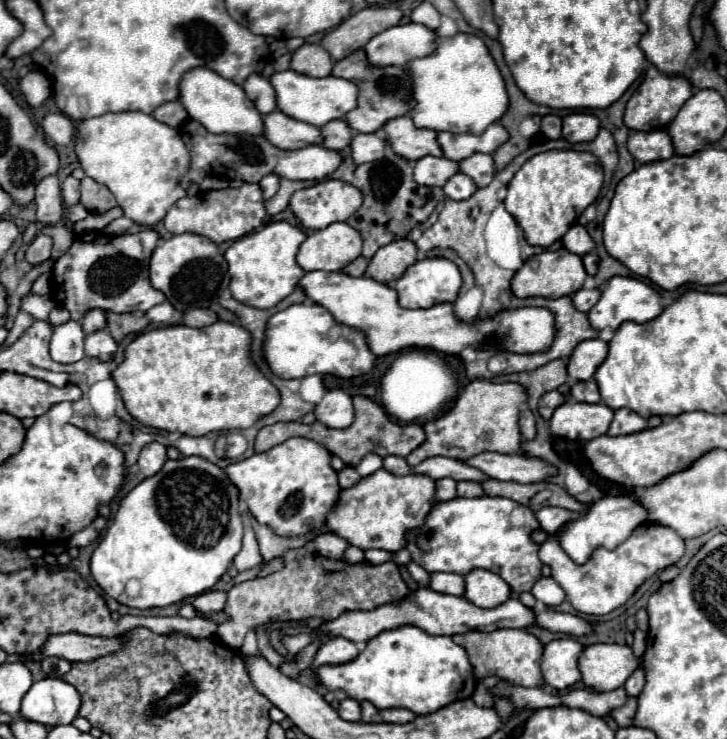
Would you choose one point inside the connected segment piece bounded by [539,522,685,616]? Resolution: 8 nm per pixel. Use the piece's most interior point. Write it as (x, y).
(610, 578)

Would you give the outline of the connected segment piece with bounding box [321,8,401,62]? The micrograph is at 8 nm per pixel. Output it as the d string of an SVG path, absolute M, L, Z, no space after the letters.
M365 8L343 20L331 32L327 32L325 38L321 40L321 46L337 62L365 46L373 36L381 34L391 26L397 26L399 20L401 20L399 8Z

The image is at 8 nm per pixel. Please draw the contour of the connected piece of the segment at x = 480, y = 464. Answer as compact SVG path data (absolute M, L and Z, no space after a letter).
M481 452L473 458L465 460L467 466L483 470L489 478L495 480L513 480L521 484L531 484L531 482L541 482L557 470L549 464L545 464L539 458L527 458L525 454L497 454L497 452Z

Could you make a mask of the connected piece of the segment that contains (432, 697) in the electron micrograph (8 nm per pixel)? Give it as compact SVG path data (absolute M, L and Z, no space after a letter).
M399 626L393 630L385 630L371 638L365 650L349 664L339 666L321 666L317 670L317 682L327 690L345 690L355 700L369 700L379 710L385 708L407 708L419 716L433 714L447 706L449 702L471 698L475 692L477 678L473 674L473 666L463 646L455 644L451 636L431 636L417 626Z

